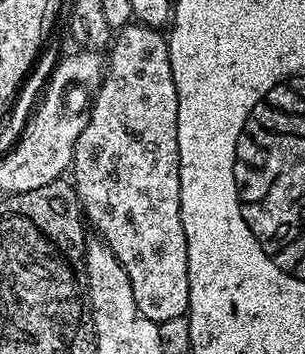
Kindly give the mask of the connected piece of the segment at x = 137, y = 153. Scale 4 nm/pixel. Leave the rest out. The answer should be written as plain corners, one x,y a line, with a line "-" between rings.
131,22
121,28
108,51
108,66
102,79
102,86
93,96
94,108
89,108
89,117
84,131
75,141
74,160
72,166
72,182
78,195
78,206
82,208
85,222
95,227
97,238
107,243
116,253
120,265
124,265
124,273
128,273
128,281
132,281
132,297
136,297
136,305
140,305
140,313
153,323
181,319
190,310
190,286
188,285
188,241
184,233
184,221
180,209
180,153
178,152
178,98
176,85
172,77
170,64
170,44
167,36
157,27
144,27
141,23

